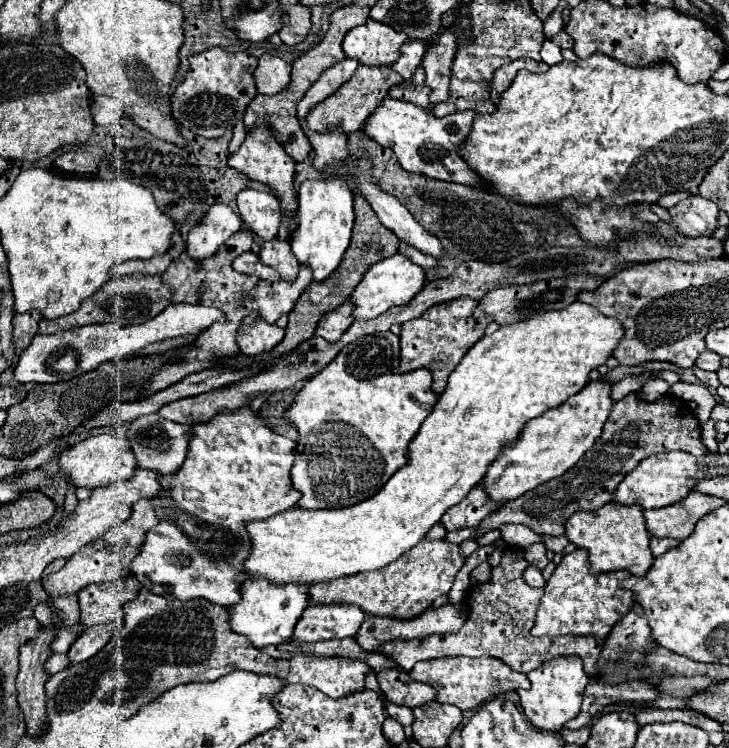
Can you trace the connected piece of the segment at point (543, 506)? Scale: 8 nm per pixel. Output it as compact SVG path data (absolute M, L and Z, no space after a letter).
M629 394L623 400L615 402L603 434L597 438L595 446L591 446L591 450L587 450L587 454L567 474L553 478L543 486L537 486L517 500L503 502L499 510L483 518L483 522L477 526L477 534L471 536L471 540L477 540L485 532L501 528L505 524L523 524L541 536L561 536L565 534L565 522L573 512L595 510L611 502L615 488L623 480L623 474L627 476L643 458L669 450L681 450L693 456L707 454L697 418L693 418L693 414L685 410L679 400L675 404L673 400L657 400L649 404L641 402L635 394Z

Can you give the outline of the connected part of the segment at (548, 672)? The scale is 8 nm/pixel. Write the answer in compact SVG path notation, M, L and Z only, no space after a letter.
M579 656L553 658L551 662L539 666L539 670L531 670L527 678L531 682L531 688L529 690L519 688L517 694L521 698L521 708L527 714L527 720L535 728L559 732L569 720L573 720L579 714L583 692L589 682L589 676L583 672L583 662Z

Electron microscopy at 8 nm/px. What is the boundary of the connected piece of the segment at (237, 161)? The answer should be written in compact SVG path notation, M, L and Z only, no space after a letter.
M259 122L245 138L245 142L241 144L239 152L235 152L229 162L231 168L239 170L241 174L247 174L251 180L267 184L271 190L275 190L275 196L279 200L281 206L281 220L289 220L289 236L295 232L295 212L297 212L297 194L293 188L293 174L295 174L295 162L291 160L291 156L287 156L287 152L283 150L283 146L275 140L275 136L271 134L269 126L265 122Z

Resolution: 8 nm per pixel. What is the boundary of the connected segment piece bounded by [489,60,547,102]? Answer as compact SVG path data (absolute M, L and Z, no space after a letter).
M515 60L515 62L507 64L507 66L497 68L495 74L493 74L493 78L491 78L491 92L489 92L493 102L497 102L497 100L499 100L499 94L503 94L503 92L511 86L515 74L517 74L521 68L527 68L527 70L531 70L531 72L541 72L541 70L545 70L547 66L541 64L541 62L523 62L523 60Z

